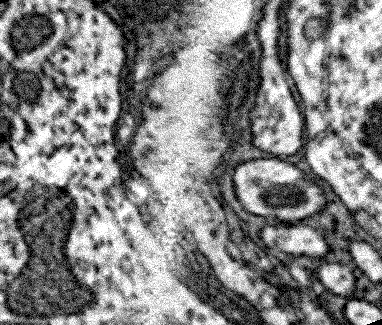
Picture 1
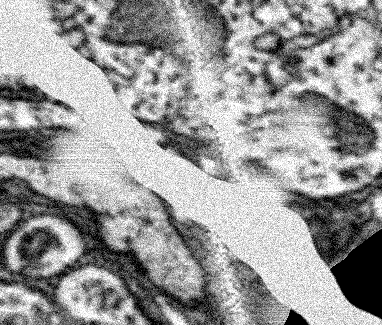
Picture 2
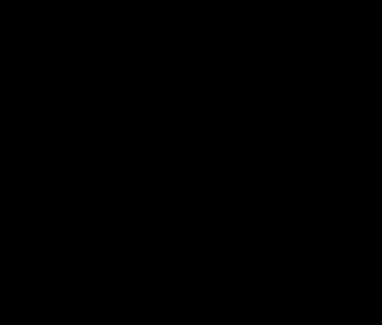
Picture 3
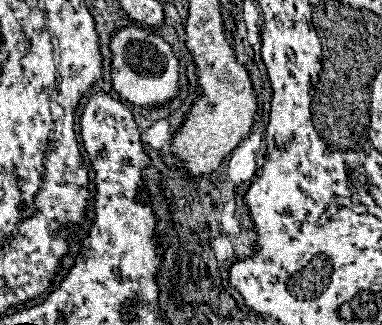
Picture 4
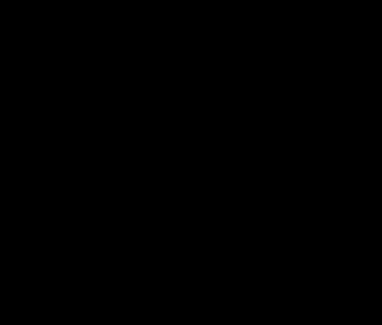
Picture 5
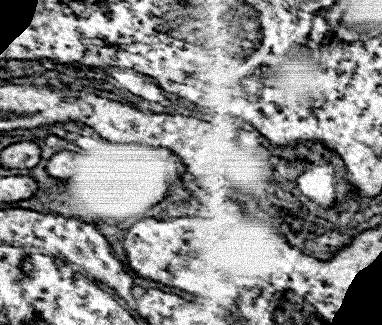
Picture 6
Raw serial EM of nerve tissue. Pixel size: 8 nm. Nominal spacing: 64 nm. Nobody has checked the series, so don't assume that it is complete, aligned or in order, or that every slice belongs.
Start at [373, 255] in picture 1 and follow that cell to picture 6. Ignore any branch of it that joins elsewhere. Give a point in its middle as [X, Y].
[11, 188]

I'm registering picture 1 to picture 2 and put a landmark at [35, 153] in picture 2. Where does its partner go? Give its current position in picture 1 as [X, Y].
[193, 258]

